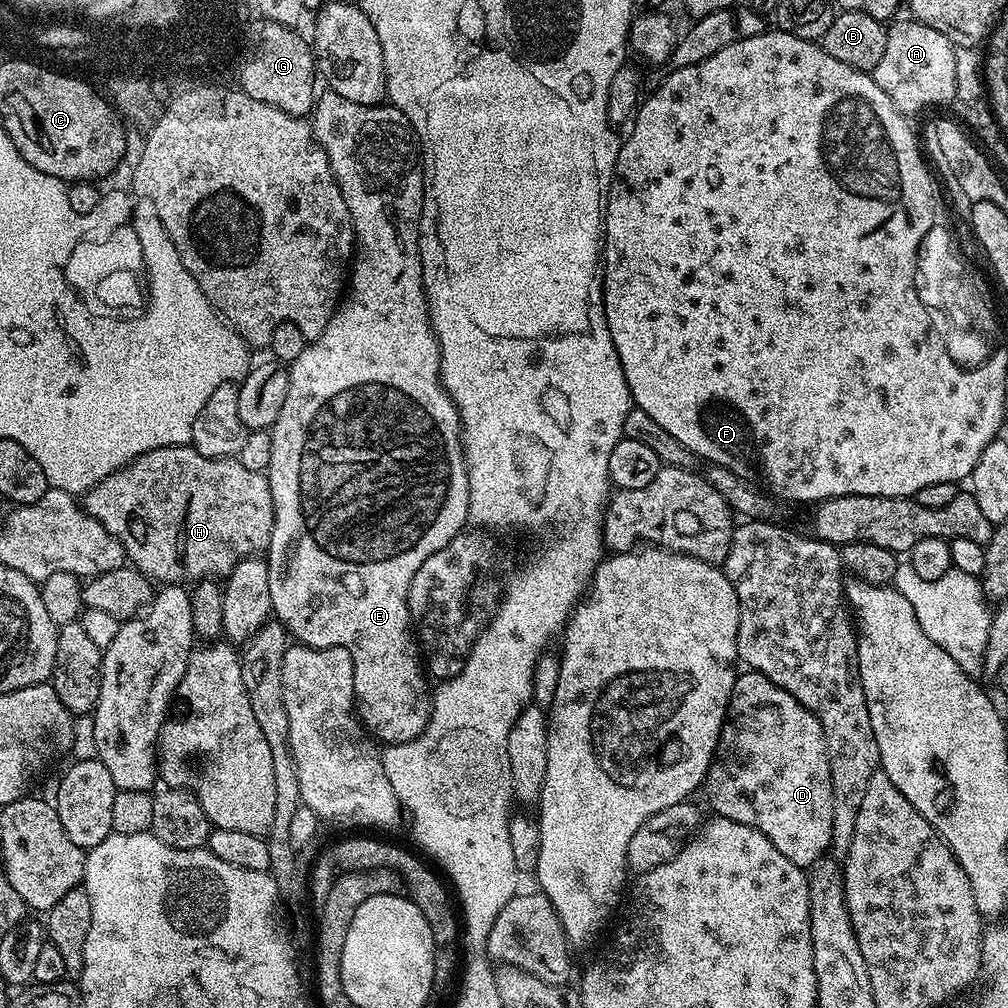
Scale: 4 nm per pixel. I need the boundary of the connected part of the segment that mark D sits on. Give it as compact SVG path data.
M744 670L737 675L728 703L728 716L720 731L716 757L708 768L707 788L708 804L715 815L742 822L766 834L766 838L770 838L770 842L774 842L774 846L778 846L778 850L782 850L782 854L802 870L811 869L813 864L825 859L832 847L834 798L830 758L822 726L816 715L806 710L794 694L782 690L782 686L770 682L770 678L761 672Z

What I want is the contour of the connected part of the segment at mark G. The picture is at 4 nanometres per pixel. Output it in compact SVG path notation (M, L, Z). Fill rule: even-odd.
M264 20L260 22L257 28L252 28L248 32L248 37L243 37L242 54L244 52L244 61L240 64L240 82L238 88L250 98L254 98L263 104L274 106L291 116L301 118L307 117L315 109L318 87L318 69L316 67L316 57L313 53L311 43L304 40L296 33L295 27L287 24L279 24L273 20Z

